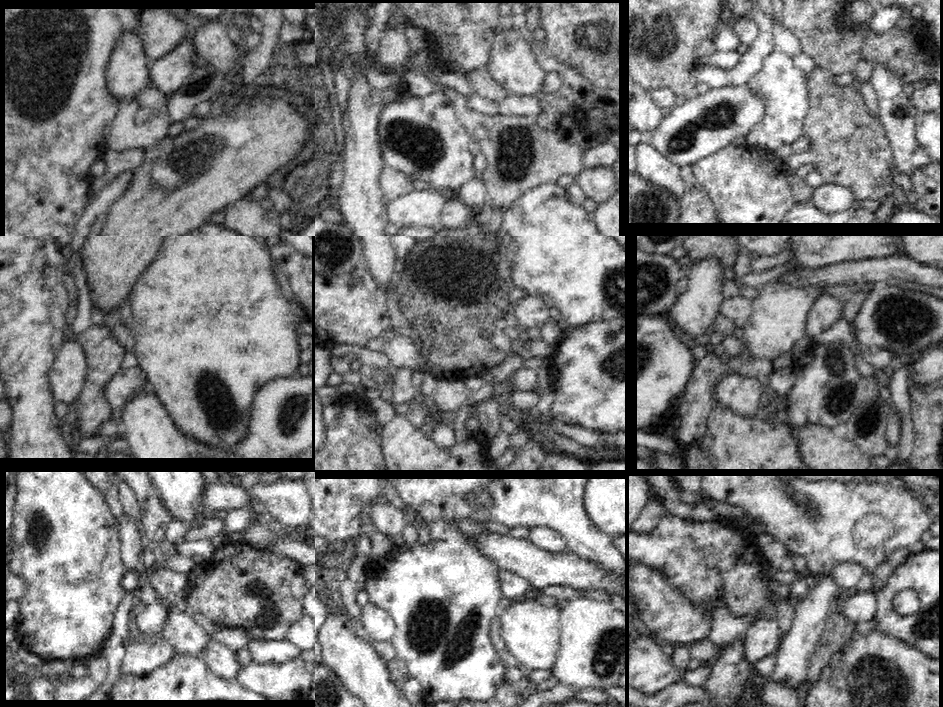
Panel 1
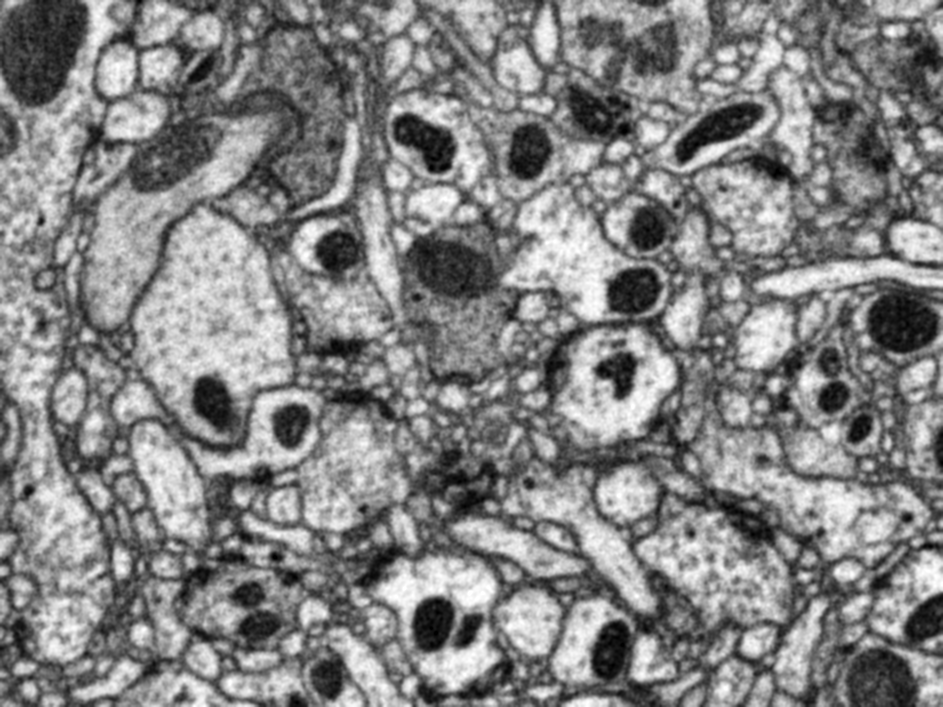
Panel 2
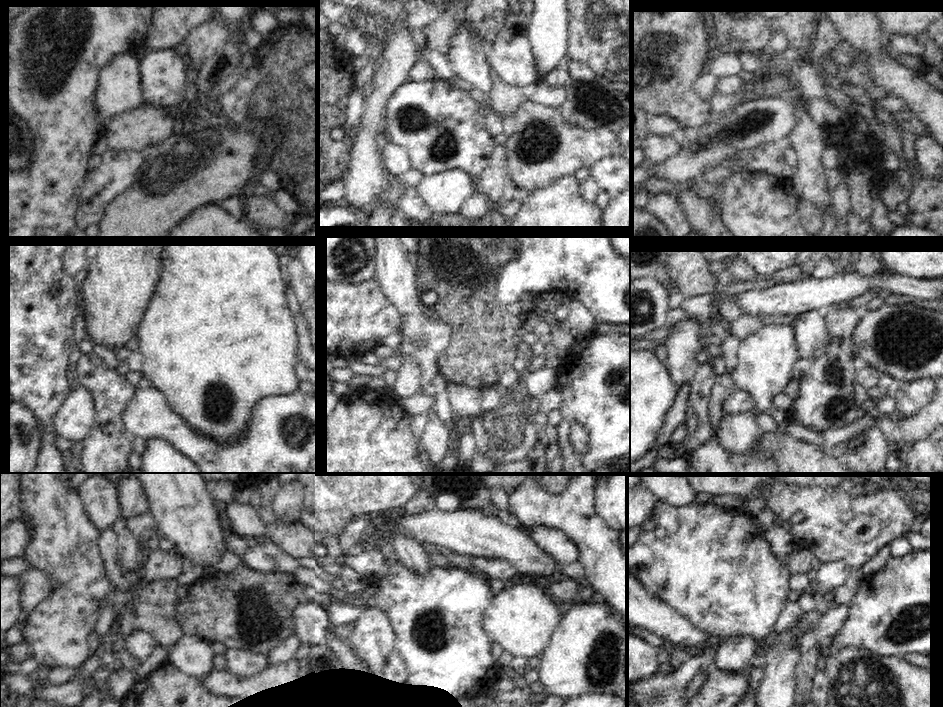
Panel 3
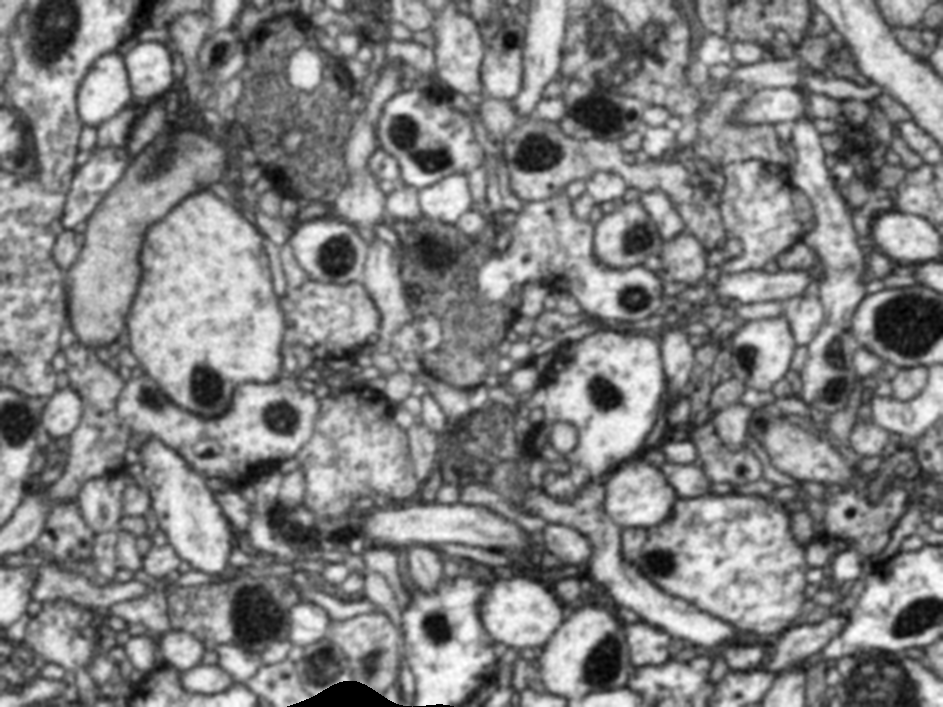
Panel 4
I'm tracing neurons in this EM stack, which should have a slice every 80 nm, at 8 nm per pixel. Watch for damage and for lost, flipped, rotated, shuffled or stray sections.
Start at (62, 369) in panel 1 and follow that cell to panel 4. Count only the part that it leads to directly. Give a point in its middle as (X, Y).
(63, 410)

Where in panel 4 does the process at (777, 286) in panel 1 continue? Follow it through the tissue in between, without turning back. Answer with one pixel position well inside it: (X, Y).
(763, 351)

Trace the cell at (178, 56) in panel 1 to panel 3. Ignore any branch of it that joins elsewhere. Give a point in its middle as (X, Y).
(164, 72)

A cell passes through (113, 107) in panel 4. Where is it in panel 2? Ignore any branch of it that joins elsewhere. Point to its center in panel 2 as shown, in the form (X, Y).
(117, 78)

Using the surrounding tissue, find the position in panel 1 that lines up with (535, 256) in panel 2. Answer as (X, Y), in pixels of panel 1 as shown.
(531, 254)

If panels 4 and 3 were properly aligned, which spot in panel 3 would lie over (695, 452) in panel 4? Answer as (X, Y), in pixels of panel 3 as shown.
(697, 467)

